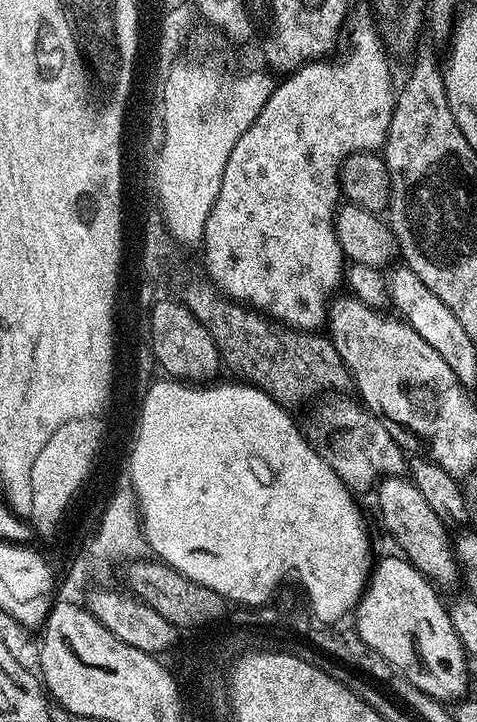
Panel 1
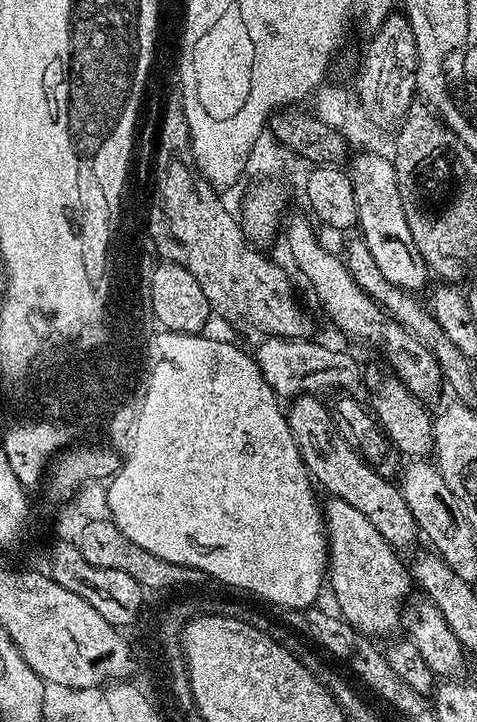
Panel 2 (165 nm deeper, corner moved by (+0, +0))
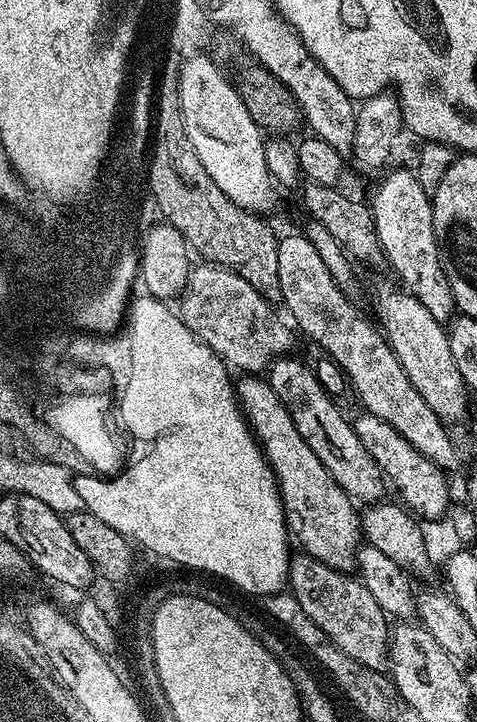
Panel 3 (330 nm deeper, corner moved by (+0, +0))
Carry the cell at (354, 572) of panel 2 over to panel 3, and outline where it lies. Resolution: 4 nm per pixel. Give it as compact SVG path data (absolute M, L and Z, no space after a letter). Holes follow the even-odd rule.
M244 374L239 379L234 384L236 399L240 401L244 419L252 429L257 444L264 449L264 456L276 476L289 533L295 543L297 540L304 547L301 549L307 555L334 570L351 573L356 566L358 541L362 536L361 513L357 505L342 490L342 486L330 478L330 470L318 462L318 454L306 446L302 434L298 434L298 426L294 426L294 418L290 418L286 406L282 406L267 379L256 374Z

